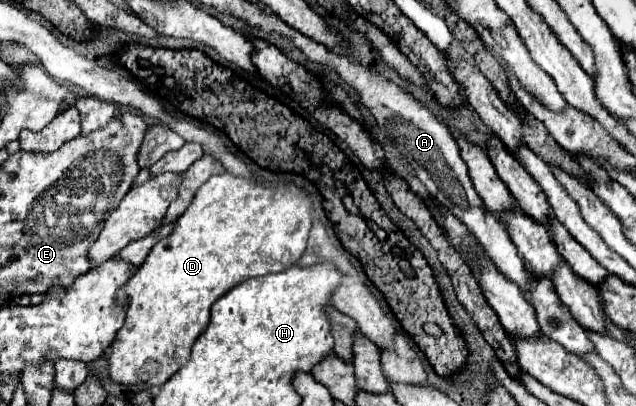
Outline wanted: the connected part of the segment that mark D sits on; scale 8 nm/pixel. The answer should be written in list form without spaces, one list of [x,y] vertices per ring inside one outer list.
[[[231,173],[211,177],[195,195],[185,213],[175,221],[173,231],[153,245],[145,263],[133,273],[133,277],[117,291],[117,301],[129,301],[125,311],[125,325],[117,331],[109,351],[109,377],[119,385],[139,383],[137,373],[149,361],[159,363],[153,385],[163,385],[173,373],[177,373],[191,355],[195,339],[205,331],[209,323],[211,305],[231,291],[235,285],[251,279],[279,273],[299,261],[307,247],[311,229],[313,205],[307,193],[295,185],[275,187],[261,185],[249,179],[235,177]]]

